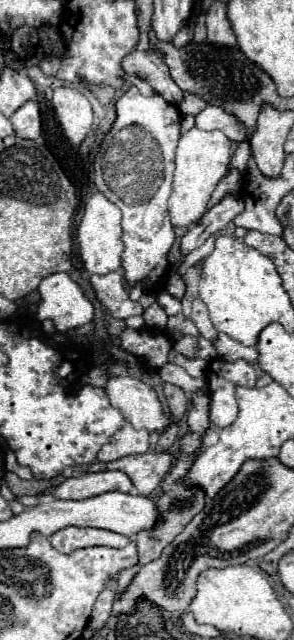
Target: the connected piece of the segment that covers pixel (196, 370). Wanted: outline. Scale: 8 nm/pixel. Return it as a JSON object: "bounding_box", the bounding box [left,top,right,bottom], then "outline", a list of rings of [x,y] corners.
{"bounding_box":[169,350,207,378],"outline":[[[171,350],[171,354],[169,354],[169,360],[171,360],[171,362],[175,362],[175,364],[179,364],[179,366],[183,366],[191,378],[199,378],[199,376],[205,376],[205,370],[207,370],[207,362],[205,362],[203,358],[199,358],[199,356],[187,358],[187,356],[179,354],[177,350]]]}

